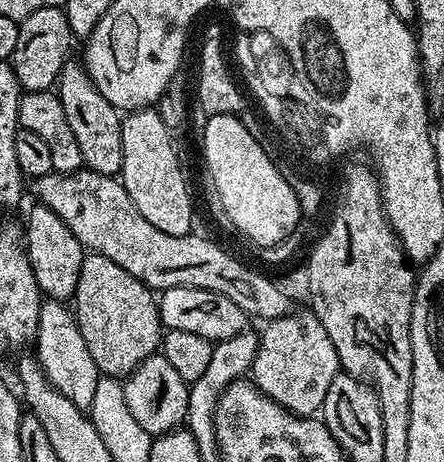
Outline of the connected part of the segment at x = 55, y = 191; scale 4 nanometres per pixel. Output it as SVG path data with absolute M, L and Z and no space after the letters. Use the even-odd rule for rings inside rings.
M87 167L74 173L48 171L41 181L31 182L30 189L36 192L35 200L48 205L87 252L112 259L151 290L188 288L188 283L194 283L194 235L166 235L142 219L116 177L98 175Z

